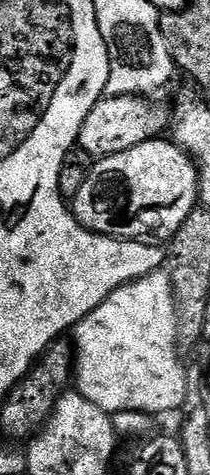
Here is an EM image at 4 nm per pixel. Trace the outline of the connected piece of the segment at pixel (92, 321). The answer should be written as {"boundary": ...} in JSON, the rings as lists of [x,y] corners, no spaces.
{"boundary":[[[169,272],[144,275],[112,291],[96,311],[74,326],[72,336],[76,346],[73,384],[84,399],[104,412],[157,415],[185,406],[188,369],[182,366],[178,316]]]}

